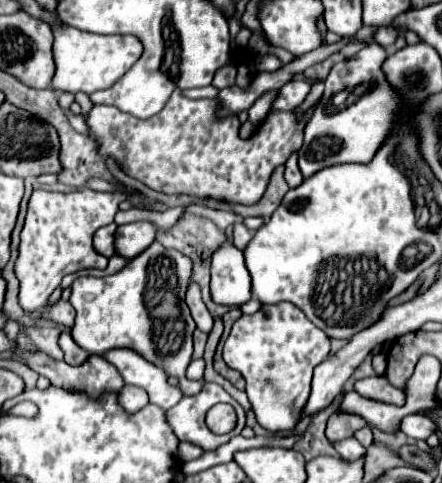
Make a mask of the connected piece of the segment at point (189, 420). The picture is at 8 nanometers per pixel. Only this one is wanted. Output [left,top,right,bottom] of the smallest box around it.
[167,383,245,451]

